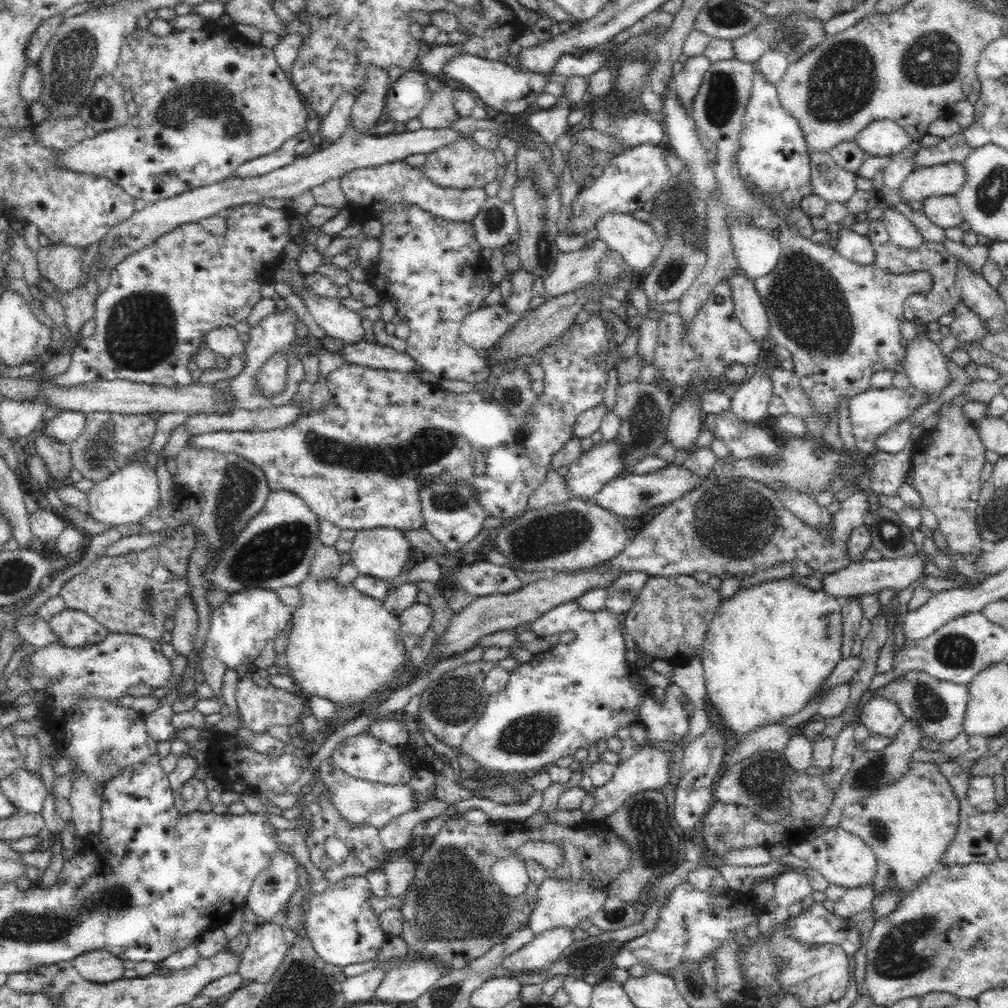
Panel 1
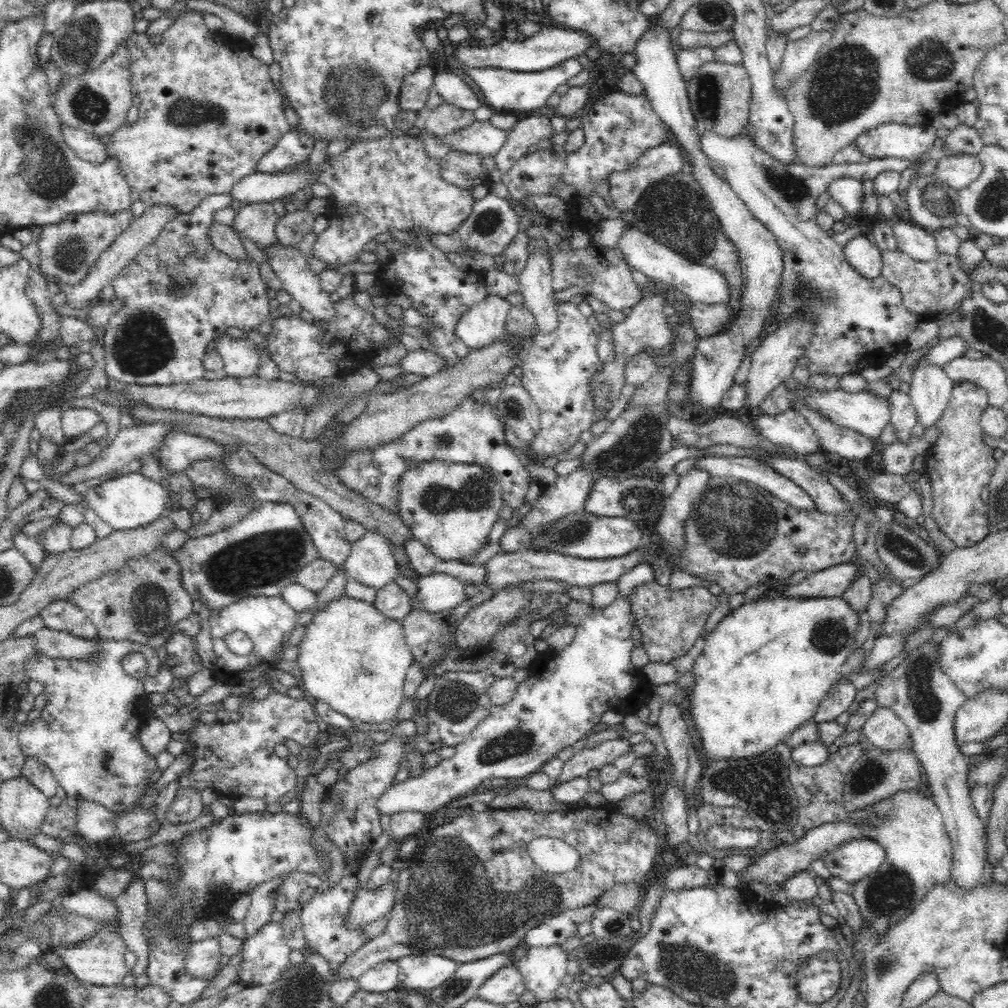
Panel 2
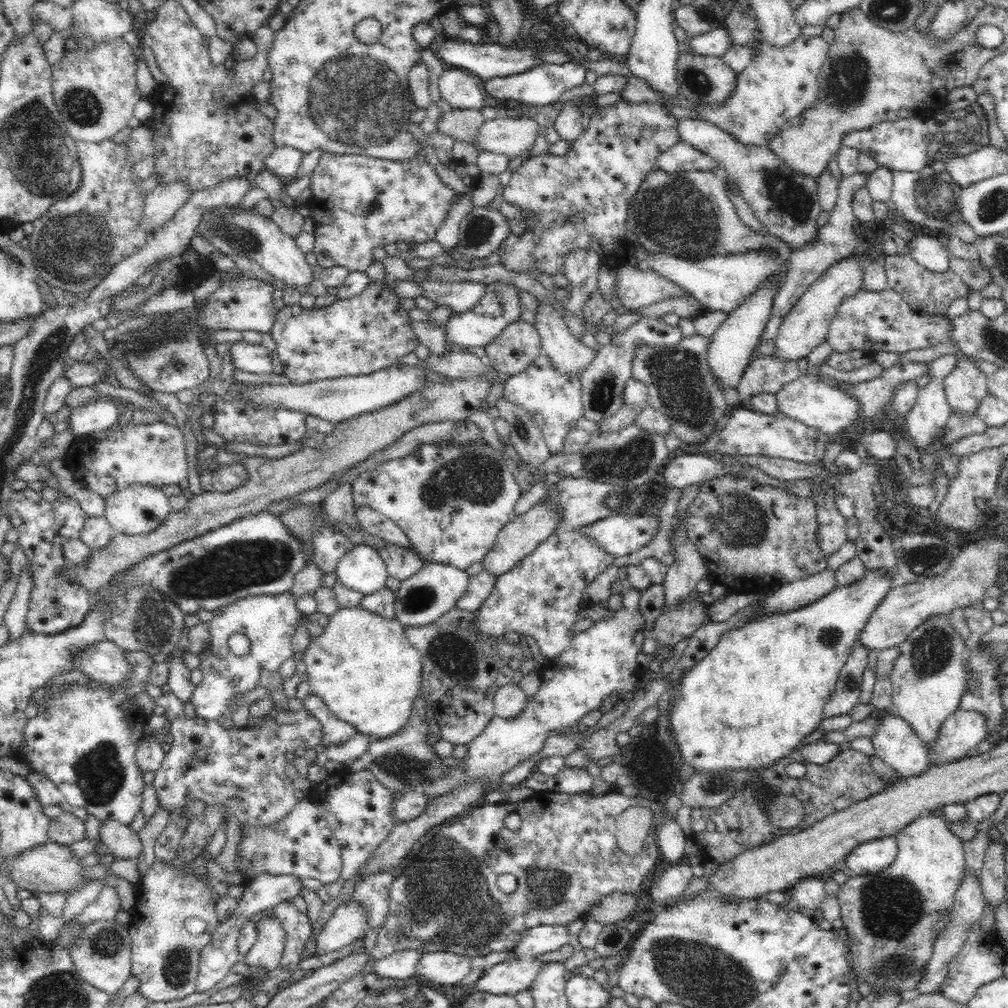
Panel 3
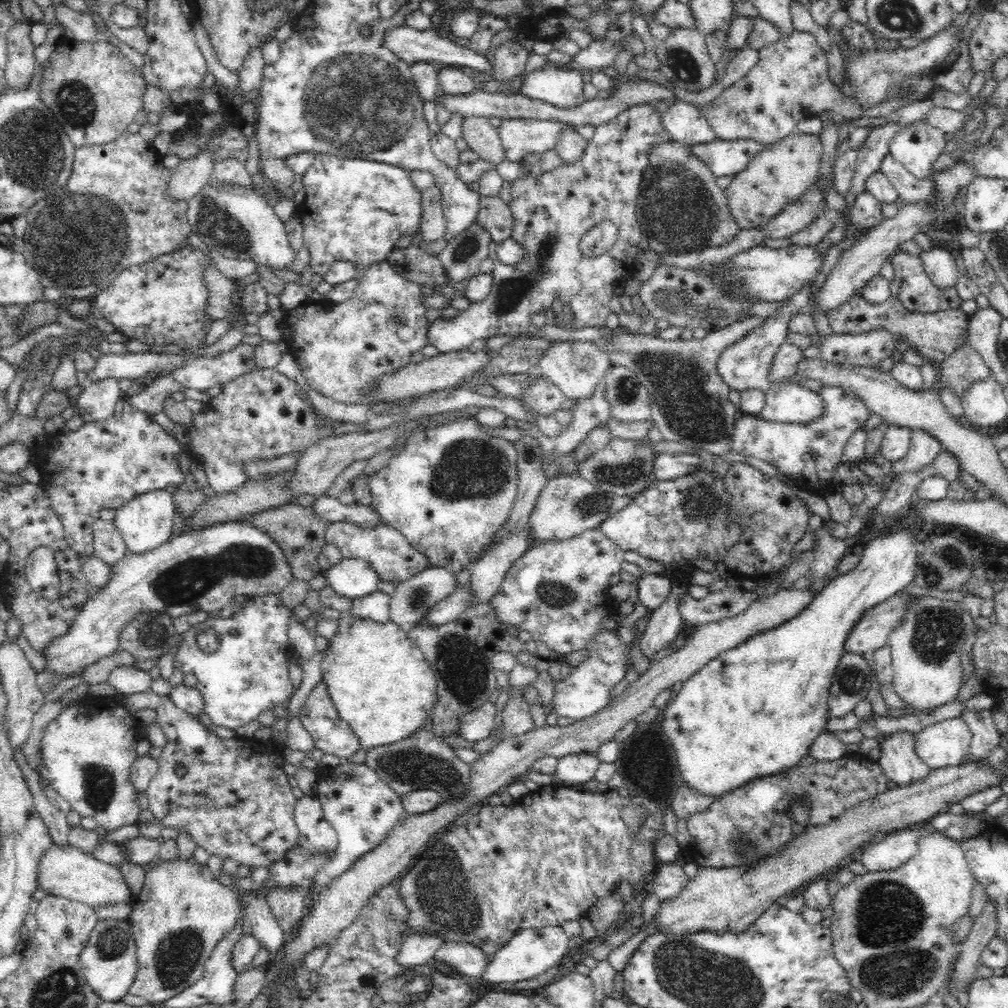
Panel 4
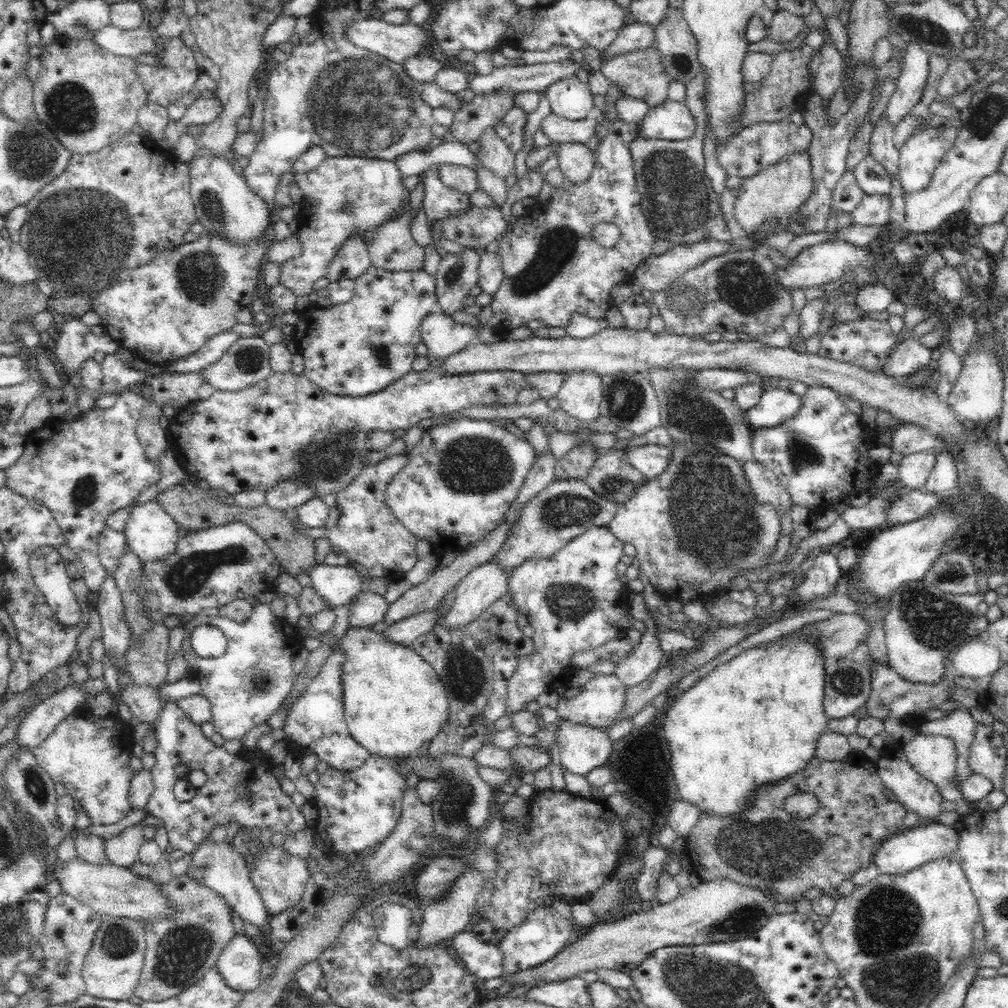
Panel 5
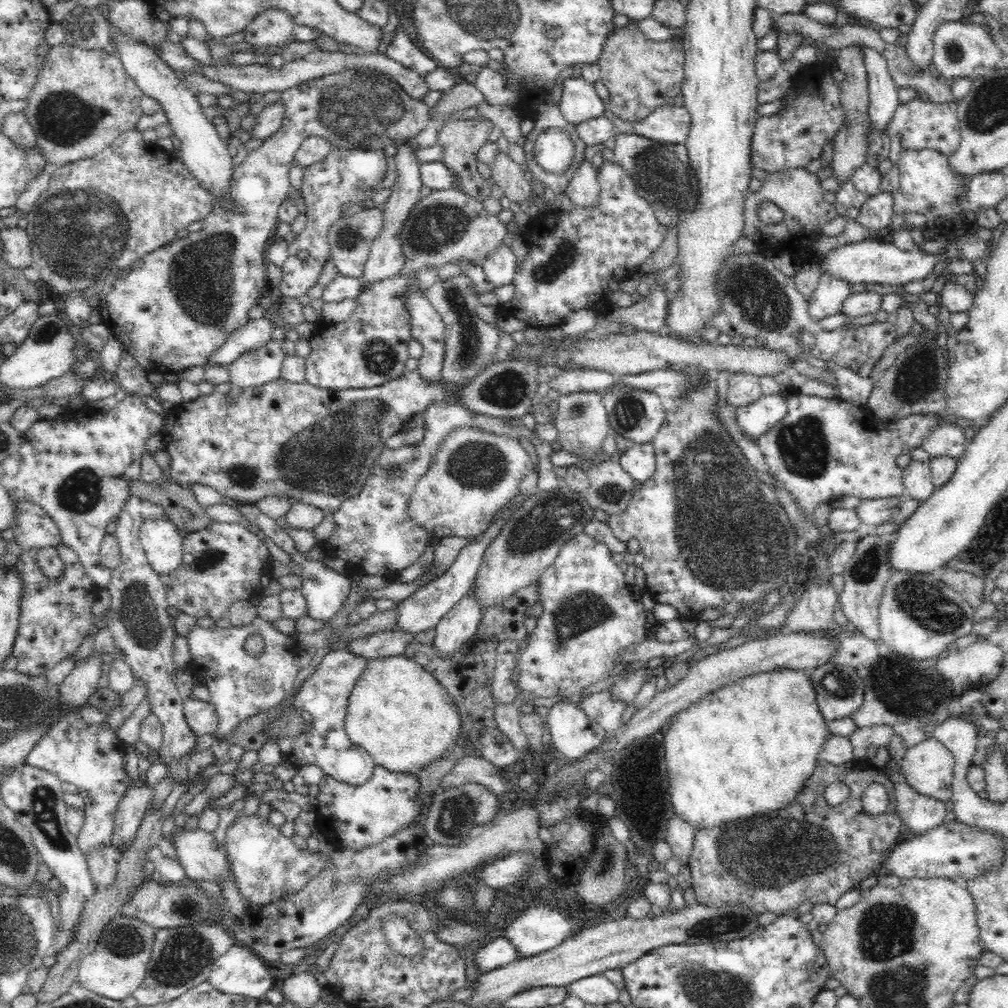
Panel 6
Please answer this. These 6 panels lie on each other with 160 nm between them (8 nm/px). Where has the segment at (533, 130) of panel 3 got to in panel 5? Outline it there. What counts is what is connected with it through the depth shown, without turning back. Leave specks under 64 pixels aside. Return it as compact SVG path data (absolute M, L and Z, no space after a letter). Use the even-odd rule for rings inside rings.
M551 112L540 125L542 132L550 140L586 144L592 137L596 136L598 122L595 115L582 120L570 120Z

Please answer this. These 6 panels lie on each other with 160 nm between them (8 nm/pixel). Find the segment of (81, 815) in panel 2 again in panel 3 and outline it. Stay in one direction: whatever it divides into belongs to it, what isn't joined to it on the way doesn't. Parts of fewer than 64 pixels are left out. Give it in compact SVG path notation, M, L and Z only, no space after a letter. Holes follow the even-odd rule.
M108 819L102 823L99 837L108 847L110 860L134 860L142 854L143 842L139 833L130 830L129 825Z

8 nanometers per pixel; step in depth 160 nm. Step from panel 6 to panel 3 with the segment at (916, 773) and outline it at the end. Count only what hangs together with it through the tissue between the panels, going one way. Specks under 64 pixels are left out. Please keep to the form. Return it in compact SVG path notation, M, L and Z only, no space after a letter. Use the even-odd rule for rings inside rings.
M956 710L951 716L947 717L947 720L944 720L944 723L940 724L940 730L936 734L936 740L932 742L931 746L927 746L928 748L928 758L930 759L931 764L940 765L942 763L949 763L952 761L957 761L962 757L970 756L970 754L975 753L976 745L979 742L984 740L984 736L986 736L986 731L984 731L984 722L985 718L983 716L979 716L976 712L965 712L964 710Z

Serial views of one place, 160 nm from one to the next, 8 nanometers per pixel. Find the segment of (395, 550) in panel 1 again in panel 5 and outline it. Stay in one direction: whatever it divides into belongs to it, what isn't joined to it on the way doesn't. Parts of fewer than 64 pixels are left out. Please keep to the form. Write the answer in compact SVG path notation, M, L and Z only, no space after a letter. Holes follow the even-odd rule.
M322 563L308 573L312 589L320 595L326 608L348 604L362 590L362 576L350 566L330 566Z

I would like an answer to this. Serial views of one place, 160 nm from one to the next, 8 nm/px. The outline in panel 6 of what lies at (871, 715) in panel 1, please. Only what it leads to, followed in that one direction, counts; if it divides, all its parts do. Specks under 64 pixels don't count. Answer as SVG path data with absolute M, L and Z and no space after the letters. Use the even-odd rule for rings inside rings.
M902 771L889 774L889 779L895 788L894 800L900 822L909 828L908 835L923 835L931 828L939 827L946 820L946 805L940 800L936 800L914 791Z

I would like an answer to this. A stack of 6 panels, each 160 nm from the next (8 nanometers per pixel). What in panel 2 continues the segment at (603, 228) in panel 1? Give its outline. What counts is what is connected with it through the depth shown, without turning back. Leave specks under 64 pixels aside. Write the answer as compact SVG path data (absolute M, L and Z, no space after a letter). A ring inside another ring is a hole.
M628 224L624 236L618 242L619 251L623 258L636 270L643 272L648 279L658 281L662 286L672 288L673 292L678 292L693 303L718 304L732 302L730 289L723 272L716 270L707 264L698 264L688 260L672 248L664 246L657 240L641 232L633 224Z

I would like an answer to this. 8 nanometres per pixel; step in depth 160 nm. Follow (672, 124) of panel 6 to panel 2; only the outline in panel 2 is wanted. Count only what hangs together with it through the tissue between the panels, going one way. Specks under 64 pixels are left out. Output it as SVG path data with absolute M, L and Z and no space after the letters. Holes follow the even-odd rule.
M704 130L704 132L698 132L698 143L700 143L702 154L708 157L710 166L719 165L724 169L724 177L736 196L744 201L744 205L748 207L754 218L768 228L782 249L783 279L773 309L779 322L788 318L790 314L796 314L798 310L803 312L813 310L817 314L817 321L813 328L815 333L805 350L803 362L810 374L820 372L820 374L834 374L840 377L844 374L860 373L866 366L882 363L888 355L905 350L909 335L923 320L908 312L901 292L884 277L868 279L858 274L846 260L843 246L836 244L833 238L820 228L816 221L816 214L820 211L818 197L827 190L833 180L846 177L873 180L874 176L880 174L882 170L894 170L900 173L910 164L914 164L914 161L888 157L887 159L865 159L862 163L836 164L833 162L828 166L809 167L798 162L780 162L769 152L757 146L750 137L741 134L720 136L713 130Z

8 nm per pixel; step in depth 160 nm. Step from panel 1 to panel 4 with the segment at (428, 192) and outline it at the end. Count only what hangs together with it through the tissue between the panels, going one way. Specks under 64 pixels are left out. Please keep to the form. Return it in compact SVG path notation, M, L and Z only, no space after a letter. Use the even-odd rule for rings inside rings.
M317 154L314 157L314 162L307 168L307 171L301 175L302 188L305 191L305 199L302 202L301 207L297 208L296 213L301 218L303 224L304 234L304 247L308 249L310 253L310 262L308 266L312 269L314 274L324 275L328 272L330 264L335 263L336 260L351 260L355 262L358 270L360 268L366 268L370 264L376 262L385 261L388 258L391 250L394 249L394 245L404 232L410 232L410 234L421 233L418 222L420 222L420 200L421 192L412 185L410 181L409 171L404 170L396 165L384 164L383 161L375 160L360 160L360 157L337 157L333 154Z

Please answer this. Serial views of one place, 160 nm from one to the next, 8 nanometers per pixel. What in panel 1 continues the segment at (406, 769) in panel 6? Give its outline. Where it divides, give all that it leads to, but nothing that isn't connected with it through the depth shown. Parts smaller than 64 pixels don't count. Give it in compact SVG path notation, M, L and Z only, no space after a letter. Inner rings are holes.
M326 578L326 580L320 580L320 582L315 582L314 580L305 579L302 584L298 586L301 592L301 603L292 610L293 623L291 624L291 631L289 632L288 637L288 646L285 650L287 661L289 664L291 672L291 676L293 682L295 683L296 688L299 693L308 696L319 696L325 699L332 701L336 705L340 706L358 706L362 703L366 703L366 706L370 706L371 709L367 710L367 712L372 711L373 707L377 706L382 702L380 698L385 699L384 693L387 689L387 686L396 678L396 672L398 672L398 668L407 664L407 650L405 649L403 643L401 622L397 616L392 615L391 612L388 612L388 609L384 607L384 603L382 600L368 596L362 591L358 591L356 587L349 586L341 586L335 579Z

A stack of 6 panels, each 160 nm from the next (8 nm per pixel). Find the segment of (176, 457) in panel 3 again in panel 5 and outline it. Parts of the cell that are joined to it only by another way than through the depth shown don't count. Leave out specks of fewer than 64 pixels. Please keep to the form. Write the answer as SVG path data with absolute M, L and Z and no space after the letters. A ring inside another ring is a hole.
M132 388L119 393L111 408L102 409L94 405L74 420L51 420L42 429L36 429L26 436L23 454L12 466L4 470L4 488L10 488L25 498L38 500L49 509L68 546L81 561L85 571L84 581L92 593L100 590L104 580L108 580L109 573L101 564L98 546L100 533L107 527L108 516L116 510L127 508L140 492L154 485L161 474L158 461L153 463L147 460L136 435L136 426L140 424L146 401L138 389Z

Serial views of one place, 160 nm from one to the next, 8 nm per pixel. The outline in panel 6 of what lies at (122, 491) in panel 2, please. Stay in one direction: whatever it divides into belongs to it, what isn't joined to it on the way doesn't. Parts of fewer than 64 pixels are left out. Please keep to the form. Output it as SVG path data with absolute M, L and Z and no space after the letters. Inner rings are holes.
M146 520L141 526L139 537L147 562L159 576L171 574L184 564L183 538L178 531L166 520Z

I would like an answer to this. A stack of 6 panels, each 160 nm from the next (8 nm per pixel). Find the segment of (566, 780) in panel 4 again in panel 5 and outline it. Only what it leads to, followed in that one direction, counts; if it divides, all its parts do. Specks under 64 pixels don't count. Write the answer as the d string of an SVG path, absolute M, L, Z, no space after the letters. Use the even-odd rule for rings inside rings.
M562 719L554 730L559 744L561 765L572 772L586 776L588 772L606 763L614 745L609 730Z

